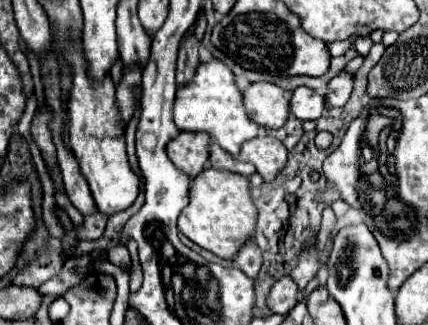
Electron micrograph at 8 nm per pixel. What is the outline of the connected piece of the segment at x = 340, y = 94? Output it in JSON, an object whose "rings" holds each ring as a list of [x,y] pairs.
{"rings":[[[342,71],[340,75],[336,75],[330,83],[328,83],[328,93],[326,93],[326,107],[334,109],[334,107],[344,107],[344,103],[348,103],[348,97],[352,93],[352,75]]]}

